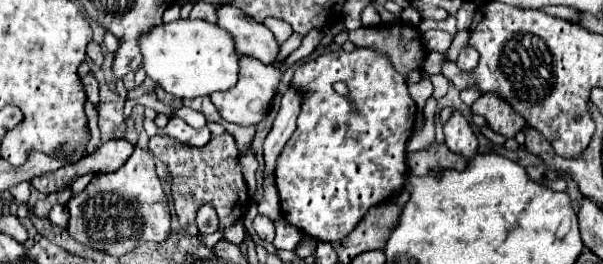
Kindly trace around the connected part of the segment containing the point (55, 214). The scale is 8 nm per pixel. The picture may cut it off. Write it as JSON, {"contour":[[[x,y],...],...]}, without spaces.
{"contour":[[[55,205],[49,213],[51,222],[60,227],[67,227],[69,217],[69,210],[66,205]]]}

